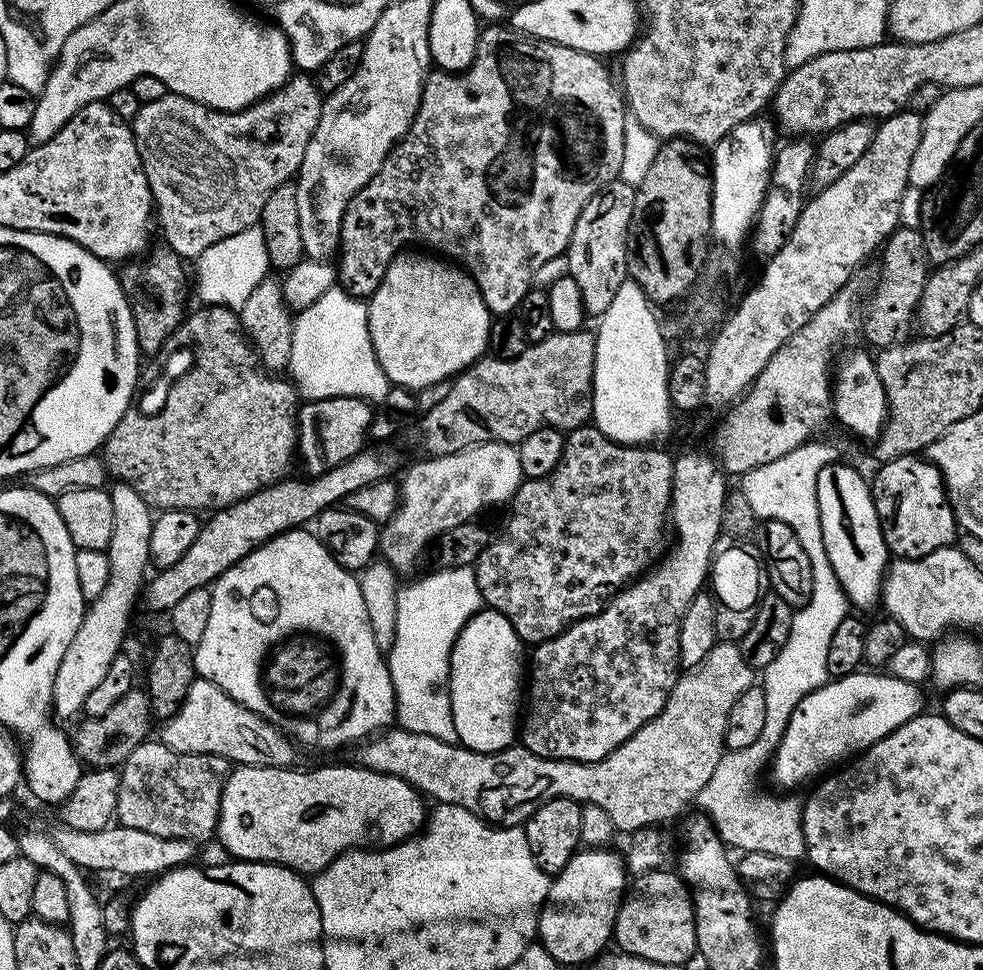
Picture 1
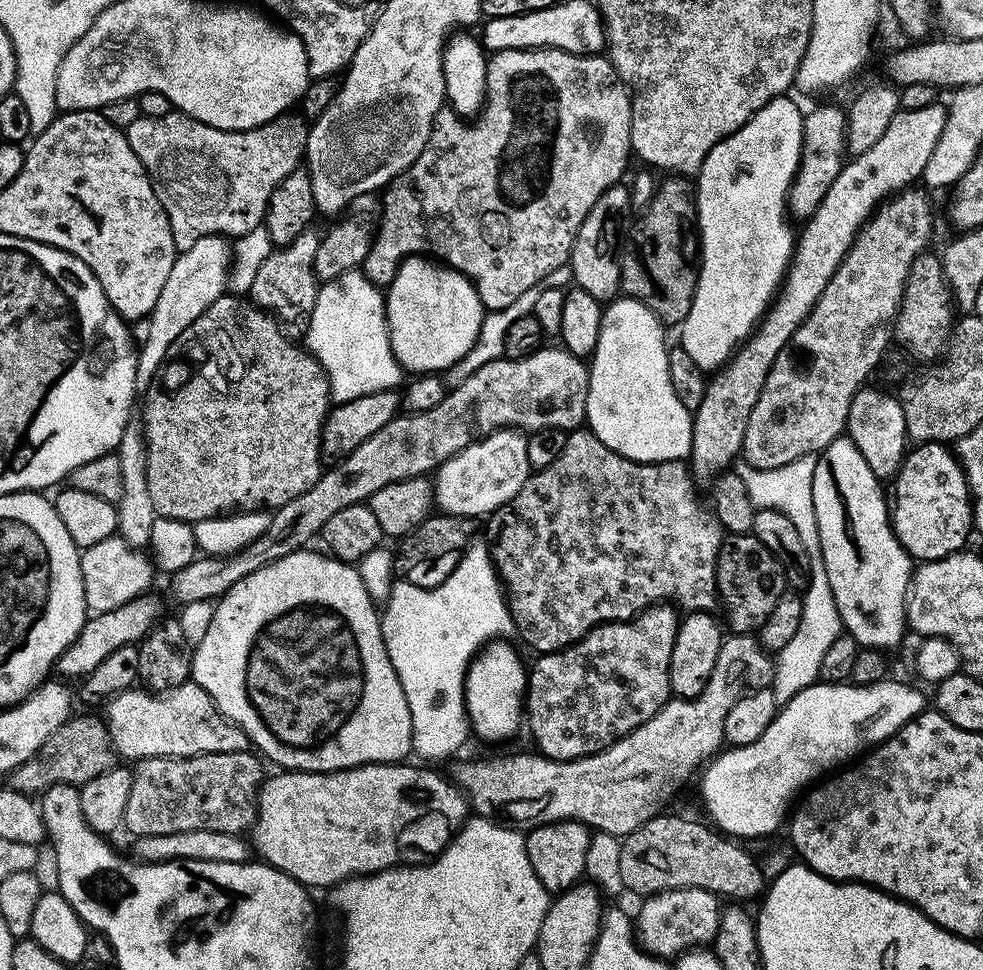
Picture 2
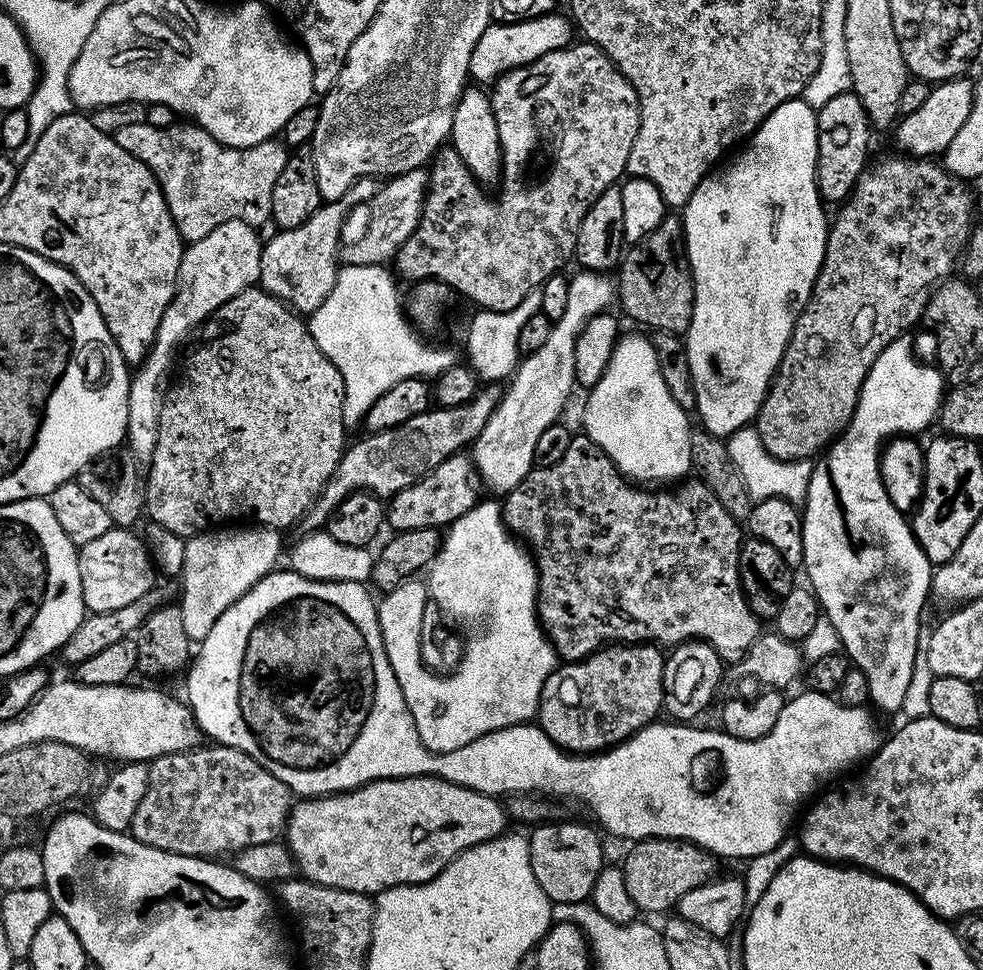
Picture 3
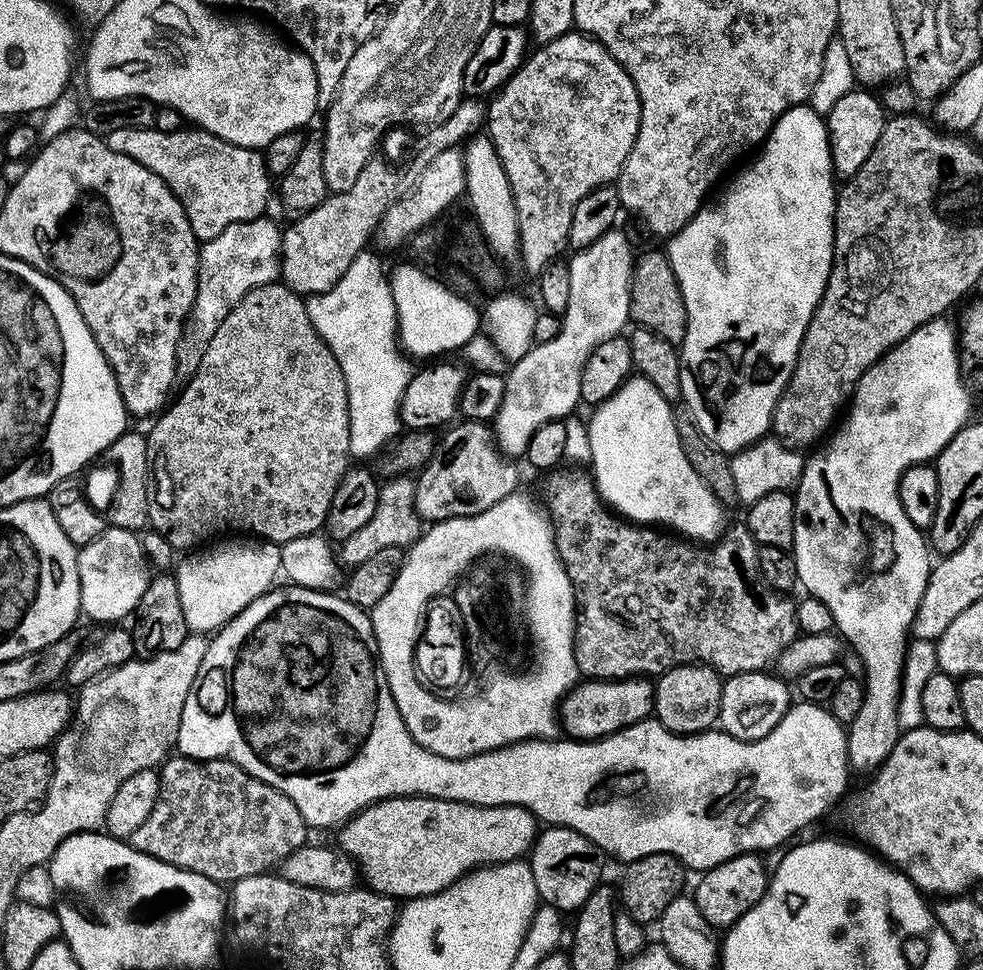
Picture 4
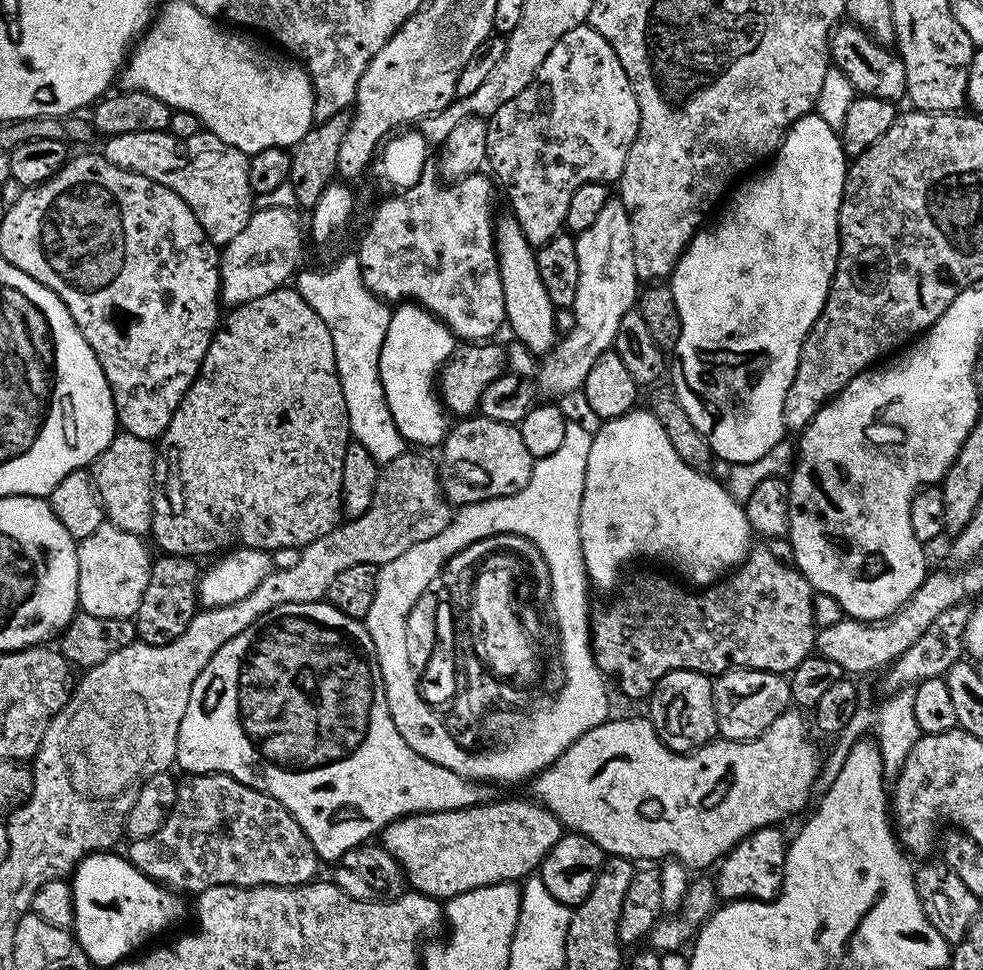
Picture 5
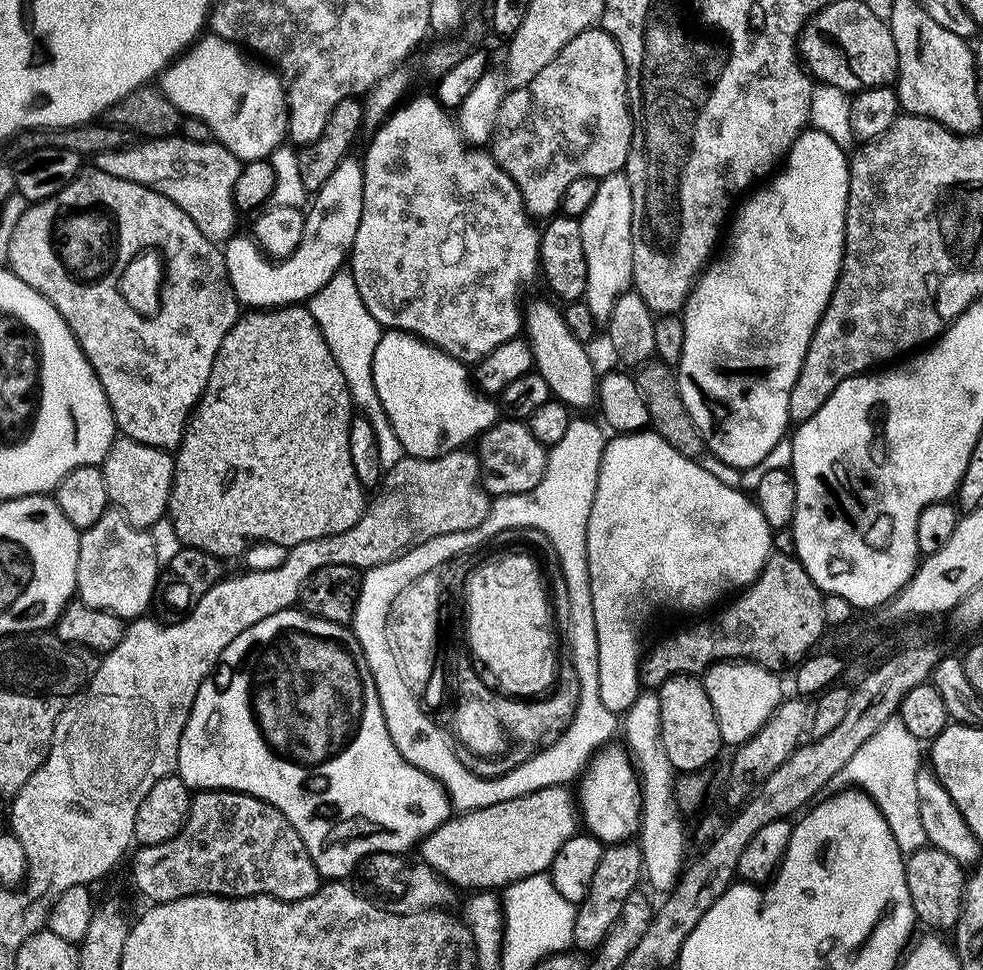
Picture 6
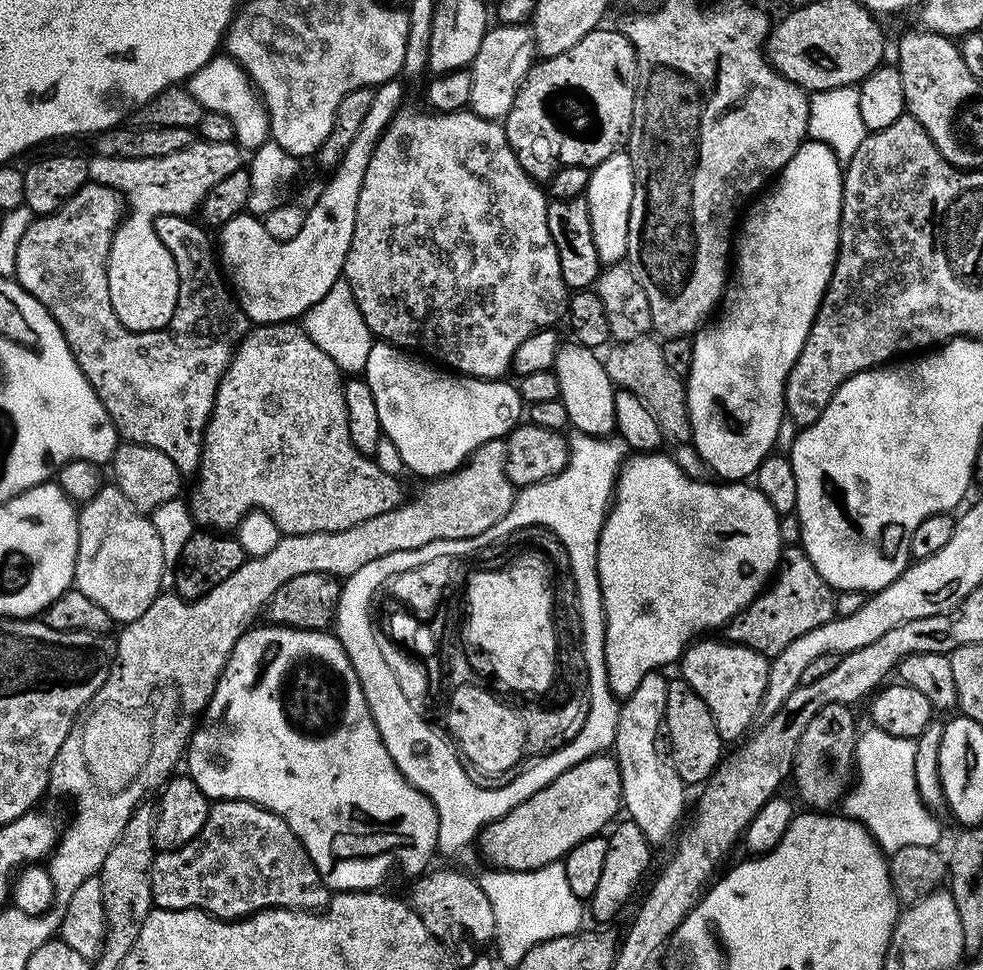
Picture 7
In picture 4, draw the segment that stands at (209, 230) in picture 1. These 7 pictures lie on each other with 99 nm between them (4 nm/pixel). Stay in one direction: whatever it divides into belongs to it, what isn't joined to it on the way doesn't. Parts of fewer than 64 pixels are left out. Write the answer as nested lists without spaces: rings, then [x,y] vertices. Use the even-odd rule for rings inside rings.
[[[155,127],[114,130],[106,139],[110,150],[118,150],[118,154],[142,162],[146,170],[154,170],[154,174],[170,186],[178,202],[182,202],[196,237],[202,242],[222,234],[231,224],[261,219],[265,215],[268,195],[274,192],[263,155],[257,149],[231,144],[203,130],[188,131],[160,132]]]

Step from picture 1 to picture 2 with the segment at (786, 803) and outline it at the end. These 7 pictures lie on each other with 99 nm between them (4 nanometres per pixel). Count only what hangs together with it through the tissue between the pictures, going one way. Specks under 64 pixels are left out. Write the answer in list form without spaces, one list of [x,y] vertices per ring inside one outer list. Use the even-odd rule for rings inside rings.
[[[803,456],[774,470],[758,470],[743,462],[737,463],[734,468],[742,482],[746,482],[746,490],[750,490],[750,498],[755,502],[757,509],[778,510],[786,514],[790,522],[794,522],[808,555],[808,586],[802,592],[802,622],[798,624],[798,634],[794,634],[794,638],[790,638],[790,642],[786,642],[786,646],[782,646],[782,650],[774,656],[774,678],[770,687],[780,702],[794,698],[794,694],[806,690],[820,680],[822,657],[833,644],[834,638],[842,635],[838,606],[834,602],[834,590],[830,590],[830,582],[826,578],[826,566],[818,534],[818,518],[814,514],[812,487],[815,469],[816,456]]]

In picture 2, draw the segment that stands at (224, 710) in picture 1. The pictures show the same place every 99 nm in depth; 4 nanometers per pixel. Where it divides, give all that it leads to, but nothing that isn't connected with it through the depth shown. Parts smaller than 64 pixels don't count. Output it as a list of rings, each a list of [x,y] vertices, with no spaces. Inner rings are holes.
[[[195,682],[180,684],[168,692],[155,693],[133,686],[127,692],[118,694],[106,705],[106,723],[112,739],[112,747],[128,762],[144,759],[146,756],[201,756],[215,752],[246,752],[250,745],[248,735],[234,722],[230,722],[216,708],[215,702]]]

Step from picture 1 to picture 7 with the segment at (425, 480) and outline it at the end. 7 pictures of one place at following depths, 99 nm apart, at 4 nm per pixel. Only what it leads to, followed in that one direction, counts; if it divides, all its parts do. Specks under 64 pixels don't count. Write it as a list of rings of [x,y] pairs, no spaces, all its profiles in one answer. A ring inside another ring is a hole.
[[[618,150],[610,154],[610,158],[606,158],[589,171],[586,199],[590,230],[601,265],[621,263],[628,255],[630,206],[634,202],[634,166],[627,151]]]

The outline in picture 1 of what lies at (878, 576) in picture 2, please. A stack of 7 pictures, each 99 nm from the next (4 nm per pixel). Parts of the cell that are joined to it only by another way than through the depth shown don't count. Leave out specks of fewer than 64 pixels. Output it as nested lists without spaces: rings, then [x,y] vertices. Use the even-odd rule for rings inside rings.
[[[833,462],[825,464],[818,474],[816,497],[818,498],[818,514],[822,522],[822,542],[826,542],[826,554],[830,558],[830,566],[834,566],[834,574],[848,595],[849,605],[856,608],[877,607],[881,603],[881,584],[884,581],[885,569],[890,563],[890,553],[882,538],[882,526],[878,514],[874,510],[872,489],[869,481],[856,468],[848,464]]]

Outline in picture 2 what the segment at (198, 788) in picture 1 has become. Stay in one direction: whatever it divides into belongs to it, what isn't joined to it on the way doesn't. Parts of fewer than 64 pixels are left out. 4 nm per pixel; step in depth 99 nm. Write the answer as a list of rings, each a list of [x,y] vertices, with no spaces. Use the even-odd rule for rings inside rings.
[[[251,751],[215,752],[201,756],[146,756],[135,761],[132,768],[130,799],[126,802],[123,827],[129,828],[133,837],[182,834],[182,830],[247,833],[258,815],[258,793],[266,776],[263,766],[261,757]]]

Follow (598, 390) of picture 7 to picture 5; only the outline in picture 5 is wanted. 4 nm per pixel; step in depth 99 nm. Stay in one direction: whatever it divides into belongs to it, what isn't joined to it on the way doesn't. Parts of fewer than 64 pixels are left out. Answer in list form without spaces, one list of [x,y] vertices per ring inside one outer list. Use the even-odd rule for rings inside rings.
[[[511,211],[497,215],[494,220],[496,233],[496,261],[498,274],[502,278],[502,298],[506,302],[504,315],[507,327],[512,327],[512,336],[521,340],[533,354],[547,354],[552,351],[558,340],[554,326],[554,314],[557,308],[550,302],[550,294],[546,294],[546,285],[538,275],[536,248],[522,234],[522,226],[518,226],[518,218]]]

